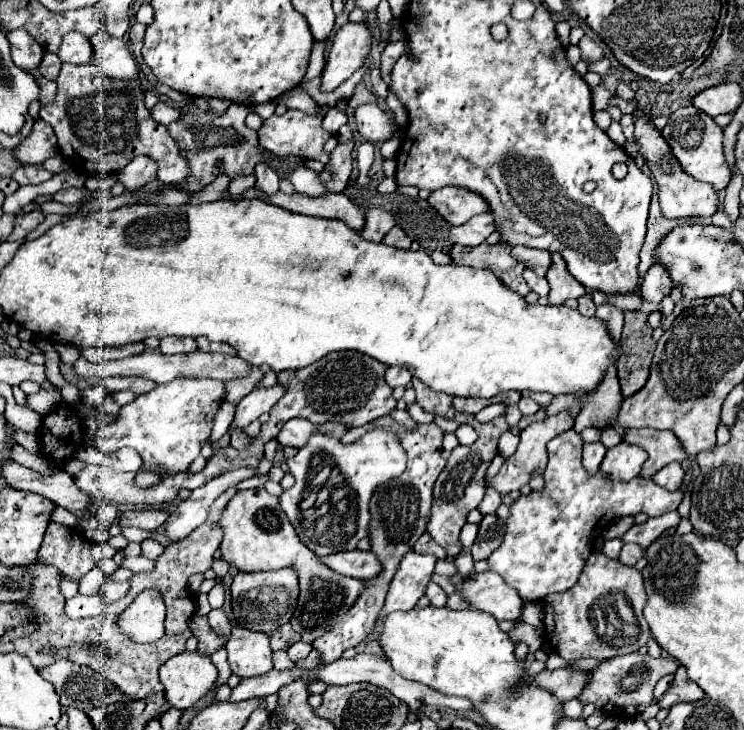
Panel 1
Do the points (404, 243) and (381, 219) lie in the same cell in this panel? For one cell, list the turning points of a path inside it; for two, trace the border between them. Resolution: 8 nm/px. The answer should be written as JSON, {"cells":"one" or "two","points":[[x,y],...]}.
{"cells":"two","points":[[382,242],[384,240],[384,237],[390,232],[390,229],[392,229],[392,227],[397,226]]}

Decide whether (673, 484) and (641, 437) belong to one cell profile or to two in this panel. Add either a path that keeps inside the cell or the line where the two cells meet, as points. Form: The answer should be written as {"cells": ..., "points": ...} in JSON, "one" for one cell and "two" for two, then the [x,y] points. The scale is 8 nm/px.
{"cells":"two","points":[[652,478],[657,472],[660,472],[664,467],[667,467],[670,463],[678,462],[680,464]]}

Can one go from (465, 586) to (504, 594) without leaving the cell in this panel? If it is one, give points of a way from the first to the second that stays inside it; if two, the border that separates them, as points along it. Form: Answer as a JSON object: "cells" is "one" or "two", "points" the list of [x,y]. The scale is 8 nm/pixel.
{"cells":"one","points":[[471,595]]}

